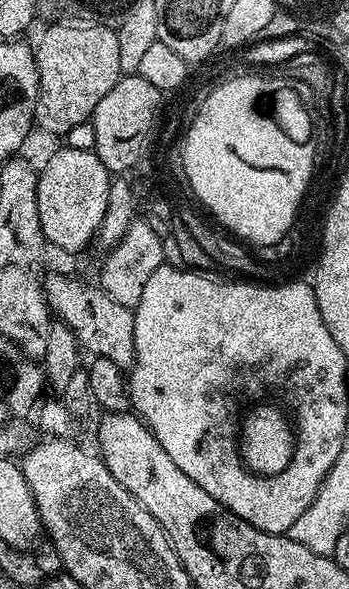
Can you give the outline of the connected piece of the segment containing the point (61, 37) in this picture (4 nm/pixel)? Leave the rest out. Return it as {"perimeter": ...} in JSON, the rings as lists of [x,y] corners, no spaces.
{"perimeter":[[[81,22],[51,23],[34,48],[38,67],[38,105],[34,119],[39,125],[51,124],[65,134],[70,128],[89,121],[96,102],[116,86],[120,70],[120,42],[113,27]]]}

